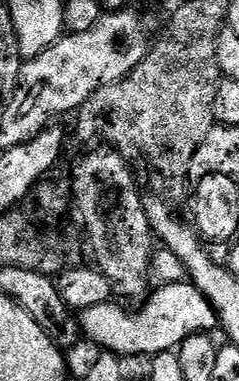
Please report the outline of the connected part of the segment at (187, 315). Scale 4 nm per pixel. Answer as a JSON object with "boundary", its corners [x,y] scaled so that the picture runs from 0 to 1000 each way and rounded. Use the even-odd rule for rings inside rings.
{"boundary":[[[795,738],[653,751],[582,801],[582,816],[544,816],[544,803],[498,790],[389,801],[389,811],[326,819],[331,866],[469,932],[644,937],[682,921],[732,921],[799,879],[883,874],[908,858],[883,793]]]}

